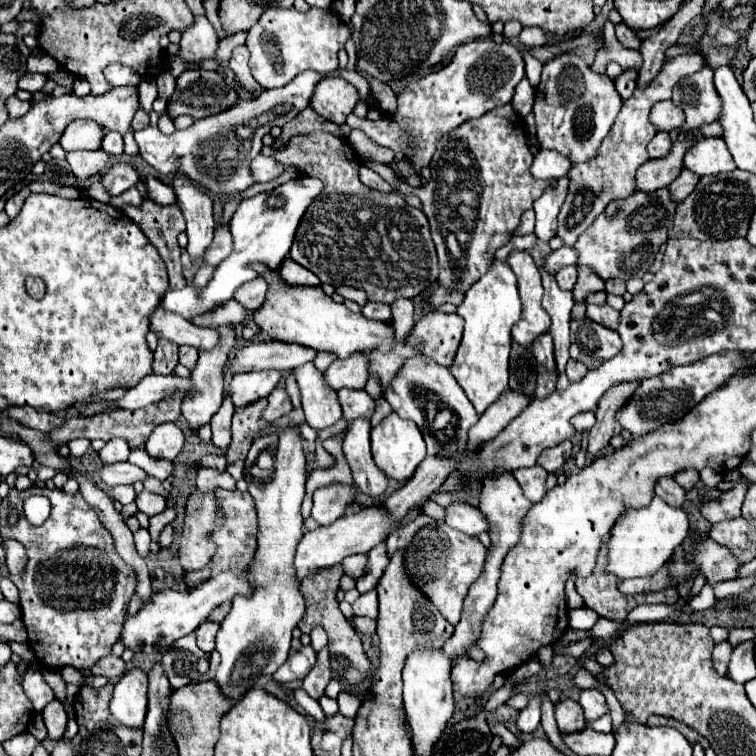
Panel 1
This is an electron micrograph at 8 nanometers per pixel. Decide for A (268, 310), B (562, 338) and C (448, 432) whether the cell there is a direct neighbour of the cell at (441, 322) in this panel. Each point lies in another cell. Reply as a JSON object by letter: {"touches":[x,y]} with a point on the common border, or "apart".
{"A":{"touches":[414,347]},"B":"apart","C":{"touches":[436,361]}}

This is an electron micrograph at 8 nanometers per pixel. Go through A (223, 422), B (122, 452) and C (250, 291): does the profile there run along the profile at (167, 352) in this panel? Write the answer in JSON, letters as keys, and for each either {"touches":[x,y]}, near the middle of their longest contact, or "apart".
{"A":"apart","B":"apart","C":"apart"}

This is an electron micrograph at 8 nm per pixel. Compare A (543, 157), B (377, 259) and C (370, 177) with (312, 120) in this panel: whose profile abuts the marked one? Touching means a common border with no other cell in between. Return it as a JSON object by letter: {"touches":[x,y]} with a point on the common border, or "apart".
{"A":"apart","B":{"touches":[311,132]},"C":"apart"}

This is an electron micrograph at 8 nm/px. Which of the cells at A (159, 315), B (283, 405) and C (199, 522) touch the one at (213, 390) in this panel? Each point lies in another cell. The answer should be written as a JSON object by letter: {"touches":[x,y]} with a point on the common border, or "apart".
{"A":{"touches":[215,344]},"B":"apart","C":"apart"}

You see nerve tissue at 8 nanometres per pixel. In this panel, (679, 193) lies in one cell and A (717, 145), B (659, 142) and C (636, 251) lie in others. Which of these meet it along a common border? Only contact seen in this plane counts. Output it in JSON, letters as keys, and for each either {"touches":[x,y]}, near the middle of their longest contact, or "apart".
{"A":{"touches":[691,172]},"B":"apart","C":{"touches":[671,198]}}

